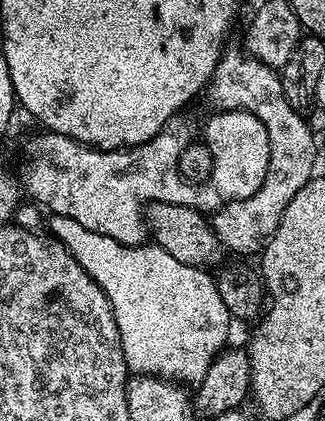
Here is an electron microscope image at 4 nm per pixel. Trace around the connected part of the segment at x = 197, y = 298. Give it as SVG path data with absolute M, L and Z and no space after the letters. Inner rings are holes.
M53 216L51 236L64 244L86 272L100 284L108 297L118 323L120 342L129 370L136 375L159 375L180 383L198 383L206 375L212 362L225 348L228 337L230 310L222 303L216 278L207 268L187 265L155 243L123 245L118 239L104 233L90 231L78 219Z

